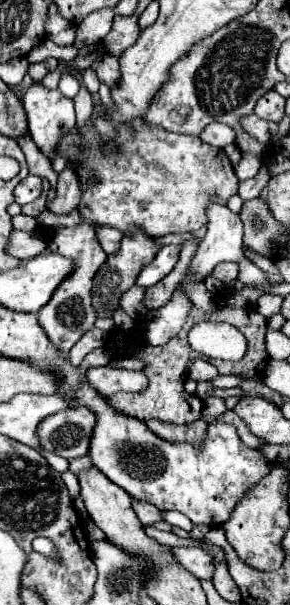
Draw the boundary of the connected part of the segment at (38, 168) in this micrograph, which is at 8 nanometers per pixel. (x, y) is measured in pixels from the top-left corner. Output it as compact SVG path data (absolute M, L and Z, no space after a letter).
M20 138L18 144L20 144L22 152L26 154L26 162L28 162L30 174L36 174L40 178L47 179L51 189L56 189L58 174L50 166L50 160L42 154L42 150L38 150L38 146L30 138Z

